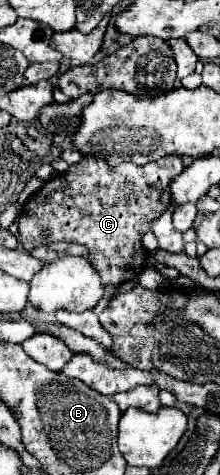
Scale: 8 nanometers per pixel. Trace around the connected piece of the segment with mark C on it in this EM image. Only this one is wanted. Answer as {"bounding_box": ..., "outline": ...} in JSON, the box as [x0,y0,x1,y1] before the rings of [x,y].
{"bounding_box":[19,156,183,284],"outline":[[[85,156],[81,162],[69,166],[67,172],[53,176],[47,180],[41,190],[29,198],[21,218],[19,218],[19,236],[21,246],[31,254],[39,246],[47,246],[51,242],[77,242],[87,246],[91,254],[91,266],[99,272],[103,284],[119,284],[137,278],[145,268],[147,250],[141,244],[145,232],[149,232],[151,218],[157,218],[163,210],[169,208],[167,186],[173,178],[183,172],[183,162],[179,156],[163,156],[157,162],[135,166],[135,164],[119,164],[107,166],[105,158]]]}

